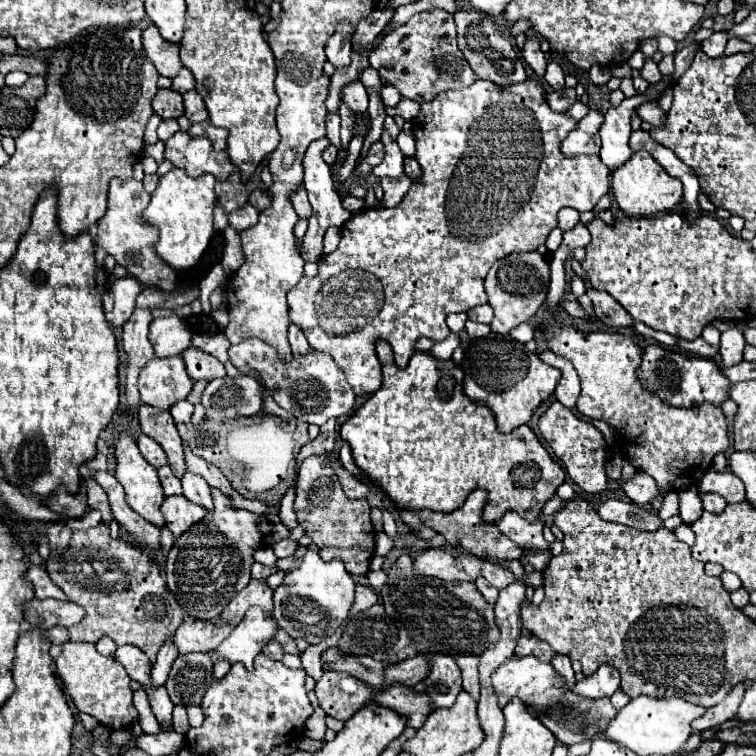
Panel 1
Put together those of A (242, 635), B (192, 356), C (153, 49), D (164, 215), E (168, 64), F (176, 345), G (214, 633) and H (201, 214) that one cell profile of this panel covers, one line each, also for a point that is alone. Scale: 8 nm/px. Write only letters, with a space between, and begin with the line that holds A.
A
B
C E
D H
F
G

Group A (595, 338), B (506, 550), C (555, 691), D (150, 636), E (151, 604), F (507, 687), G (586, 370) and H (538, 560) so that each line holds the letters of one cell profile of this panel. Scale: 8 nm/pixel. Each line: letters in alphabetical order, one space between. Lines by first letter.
A G
B
C F
D E
H

